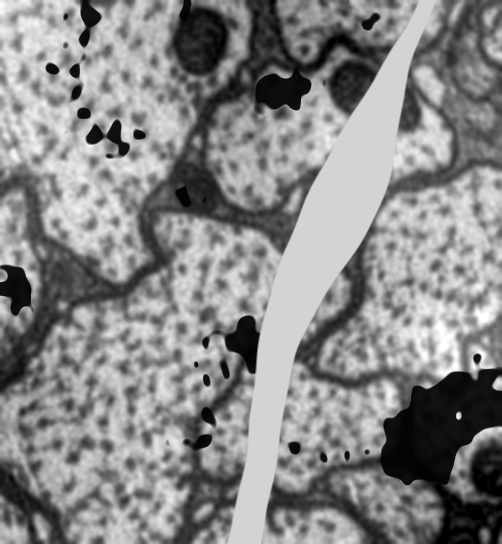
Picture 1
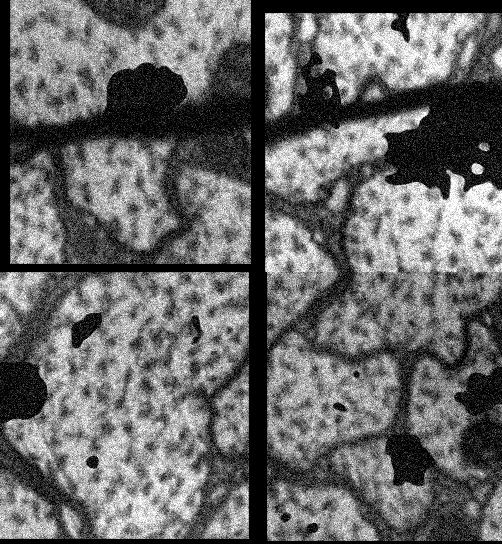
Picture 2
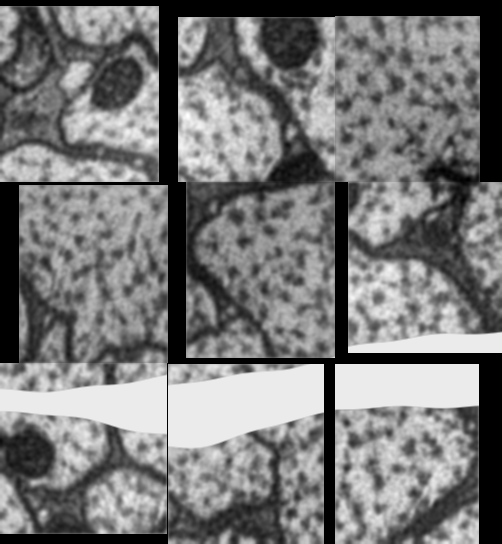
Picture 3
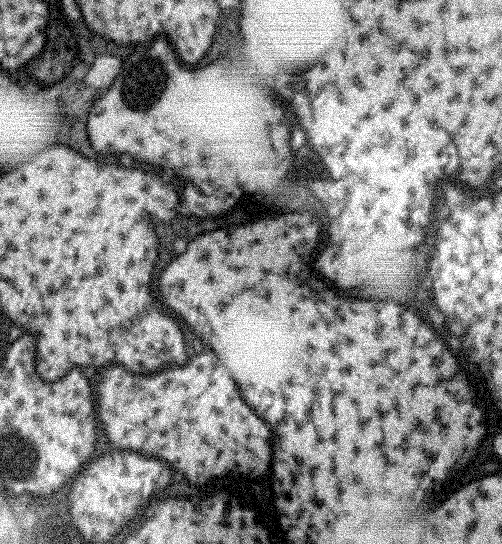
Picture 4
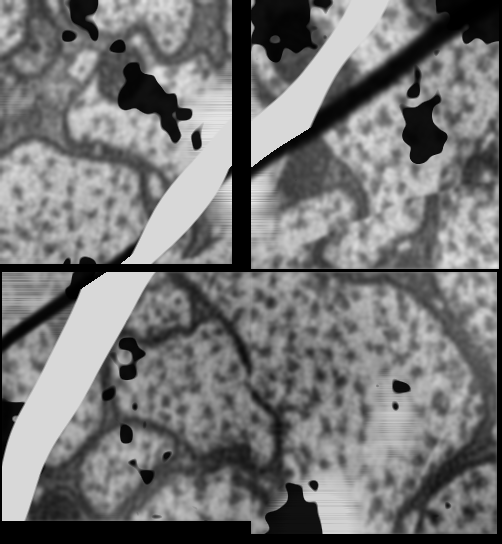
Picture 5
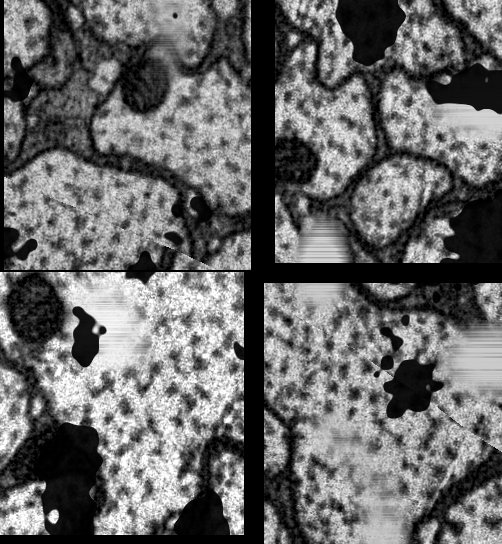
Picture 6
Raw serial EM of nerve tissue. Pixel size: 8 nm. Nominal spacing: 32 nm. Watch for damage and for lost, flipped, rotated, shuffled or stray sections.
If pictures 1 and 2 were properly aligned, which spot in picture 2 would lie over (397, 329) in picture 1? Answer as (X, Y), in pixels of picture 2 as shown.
(397, 307)

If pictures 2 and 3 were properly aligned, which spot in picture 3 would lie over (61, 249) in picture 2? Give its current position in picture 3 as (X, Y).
(459, 239)

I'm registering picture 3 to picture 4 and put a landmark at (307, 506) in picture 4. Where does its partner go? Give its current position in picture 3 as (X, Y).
(312, 520)

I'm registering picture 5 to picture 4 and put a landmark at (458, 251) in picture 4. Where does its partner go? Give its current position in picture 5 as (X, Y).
(455, 240)

